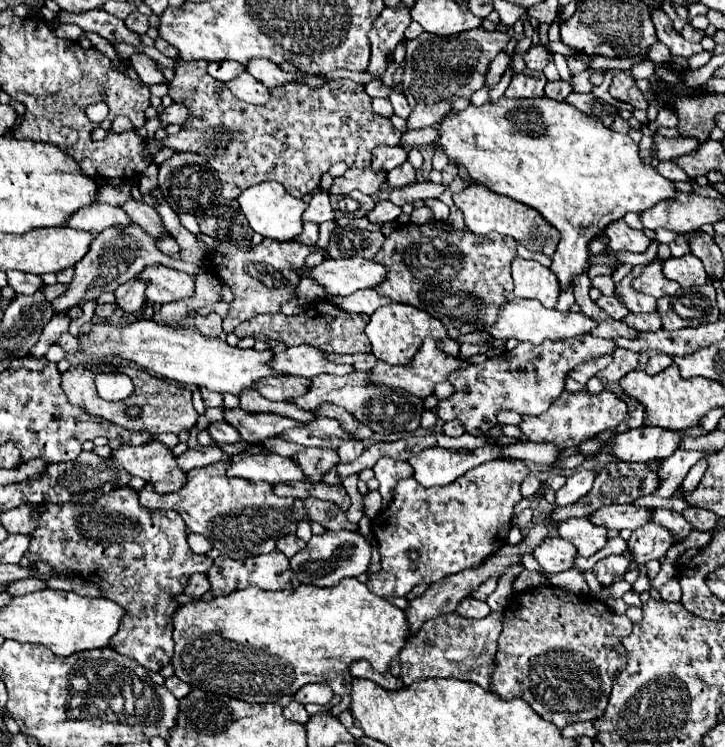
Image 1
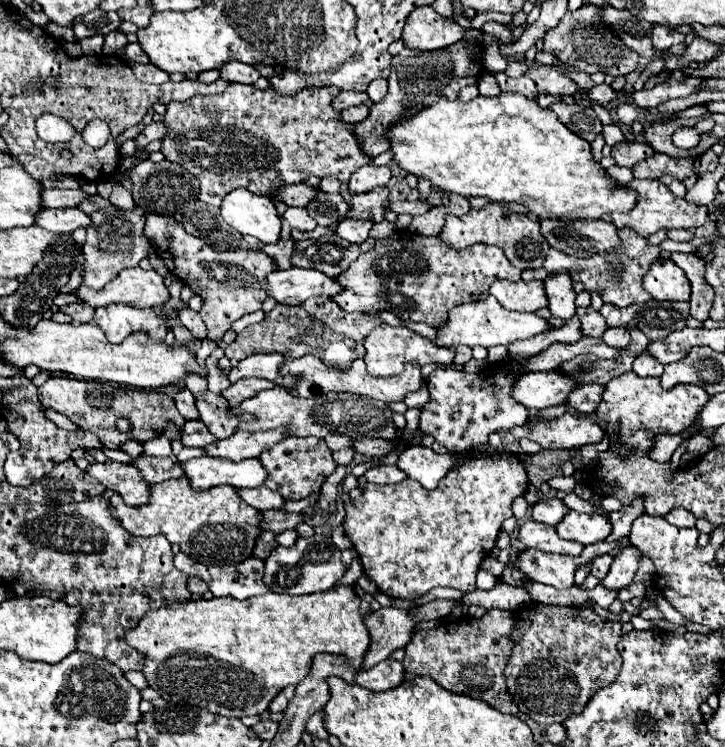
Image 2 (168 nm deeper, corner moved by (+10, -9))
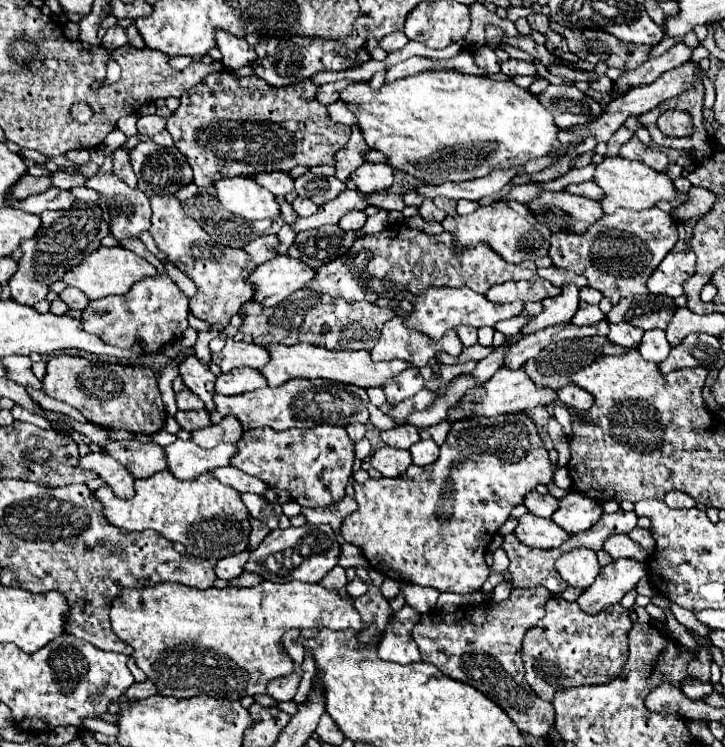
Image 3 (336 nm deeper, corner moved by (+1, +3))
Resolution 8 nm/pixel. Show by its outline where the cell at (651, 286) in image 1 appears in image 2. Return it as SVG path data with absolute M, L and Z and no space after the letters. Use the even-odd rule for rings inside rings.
M620 228L618 236L622 238L622 250L610 250L604 254L596 254L590 256L586 260L582 258L574 258L568 256L564 252L558 252L554 248L550 248L544 268L552 274L552 272L562 272L568 270L572 280L578 280L586 286L586 292L598 292L602 296L604 302L614 304L614 306L630 306L630 304L646 304L652 300L652 296L644 290L642 280L650 268L650 264L658 258L660 250L658 246L648 246L646 238L640 238L632 228Z

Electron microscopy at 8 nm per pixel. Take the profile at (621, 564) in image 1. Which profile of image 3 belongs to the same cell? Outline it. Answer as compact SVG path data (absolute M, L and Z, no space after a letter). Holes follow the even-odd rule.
M615 534L615 536L611 536L607 542L605 542L605 546L603 546L615 560L617 558L635 558L635 560L639 560L639 562L645 562L647 560L647 554L643 552L643 548L637 544L637 542L633 542L627 534Z

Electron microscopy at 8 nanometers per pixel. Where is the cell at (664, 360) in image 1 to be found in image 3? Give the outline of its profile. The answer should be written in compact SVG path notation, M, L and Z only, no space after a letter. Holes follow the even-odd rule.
M647 330L643 336L643 342L639 346L641 356L649 362L655 362L655 364L663 362L667 358L669 350L671 350L671 346L665 338L665 330Z

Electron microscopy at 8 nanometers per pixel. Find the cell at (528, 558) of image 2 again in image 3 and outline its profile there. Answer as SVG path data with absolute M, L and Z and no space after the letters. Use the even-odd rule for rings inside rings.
M573 548L567 554L561 554L555 562L561 578L575 588L589 588L599 574L601 566L597 562L597 554L591 548Z

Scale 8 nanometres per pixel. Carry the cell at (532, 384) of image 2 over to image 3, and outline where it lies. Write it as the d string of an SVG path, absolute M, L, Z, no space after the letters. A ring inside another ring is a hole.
M501 368L499 372L495 372L485 384L469 388L465 392L465 396L461 398L461 402L457 402L455 406L451 406L447 410L447 422L455 422L455 420L465 420L471 416L497 416L497 414L507 414L507 412L527 412L535 406L547 406L551 402L557 400L555 390L551 388L541 388L535 386L527 374L517 368L517 370L509 370L509 368Z

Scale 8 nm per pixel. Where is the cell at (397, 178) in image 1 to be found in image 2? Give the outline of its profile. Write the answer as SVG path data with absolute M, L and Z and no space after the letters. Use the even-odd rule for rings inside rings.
M374 188L374 192L366 192L366 194L358 194L350 200L352 208L348 212L348 218L364 218L364 220L372 220L372 222L382 222L384 220L384 202L388 200L390 190L388 188Z

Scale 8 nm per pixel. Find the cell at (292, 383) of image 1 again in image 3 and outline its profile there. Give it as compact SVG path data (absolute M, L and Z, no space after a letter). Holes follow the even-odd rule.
M235 368L227 374L219 374L215 380L215 394L225 394L225 396L235 396L243 394L249 390L265 388L267 382L261 376L259 370L253 368Z

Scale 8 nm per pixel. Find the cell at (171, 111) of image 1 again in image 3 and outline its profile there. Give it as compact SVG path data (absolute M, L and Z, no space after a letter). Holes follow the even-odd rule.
M153 114L153 116L139 116L137 130L139 130L139 134L153 138L157 132L165 130L165 122L167 120L165 118L159 118L157 114Z

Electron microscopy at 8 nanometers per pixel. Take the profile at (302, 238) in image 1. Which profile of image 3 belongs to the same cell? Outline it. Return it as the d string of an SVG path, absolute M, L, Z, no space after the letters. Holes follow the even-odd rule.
M271 234L271 236L259 236L259 238L251 240L243 250L251 256L251 260L255 264L263 264L275 256L277 246L279 246L279 240L277 240L277 236Z

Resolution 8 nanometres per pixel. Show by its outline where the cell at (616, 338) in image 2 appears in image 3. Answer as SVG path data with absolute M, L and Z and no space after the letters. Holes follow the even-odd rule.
M609 324L607 338L623 348L637 348L641 344L643 330L631 326L631 324Z

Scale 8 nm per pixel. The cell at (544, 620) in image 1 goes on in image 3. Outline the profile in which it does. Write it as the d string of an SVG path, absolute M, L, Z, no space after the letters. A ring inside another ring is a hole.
M551 598L547 614L527 630L523 638L525 680L541 700L551 702L553 694L563 688L607 684L623 670L627 662L627 634L631 630L629 610L621 604L605 608L601 614L585 614L577 602Z

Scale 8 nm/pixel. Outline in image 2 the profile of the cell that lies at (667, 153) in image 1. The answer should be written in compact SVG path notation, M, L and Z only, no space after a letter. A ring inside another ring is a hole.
M620 142L612 150L612 158L616 160L618 166L628 166L632 168L638 164L638 160L644 160L646 156L654 156L654 148L646 142Z

